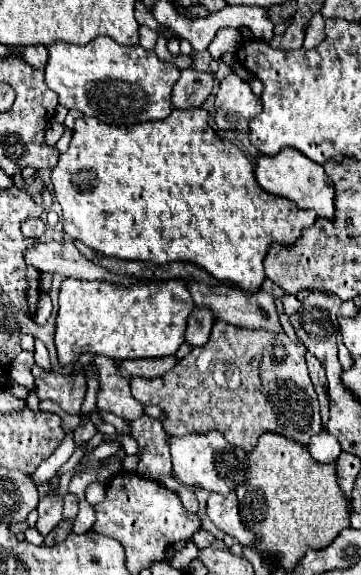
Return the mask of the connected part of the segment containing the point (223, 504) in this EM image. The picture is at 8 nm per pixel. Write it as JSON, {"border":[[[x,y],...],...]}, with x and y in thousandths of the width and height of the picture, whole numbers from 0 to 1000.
{"border":[[[582,856],[582,863],[576,863],[576,897],[598,911],[598,918],[648,932],[670,950],[704,953],[704,932],[698,932],[698,925],[687,925],[676,918],[676,911],[665,904],[659,870],[654,870],[648,856],[637,856],[637,859]]]}

